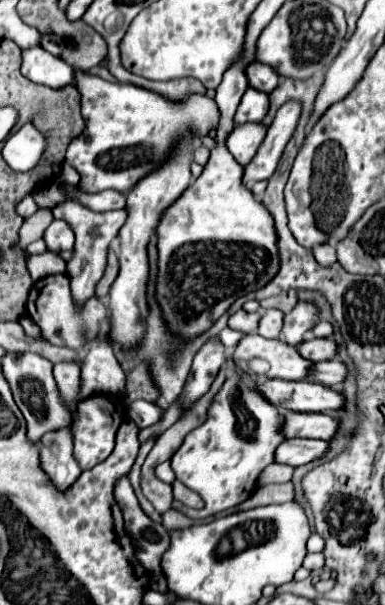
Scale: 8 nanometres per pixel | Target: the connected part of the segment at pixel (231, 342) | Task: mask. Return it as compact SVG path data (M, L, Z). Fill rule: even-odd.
M225 327L225 329L219 333L219 339L221 339L221 343L223 343L225 347L235 349L235 347L237 347L237 341L241 341L241 337L243 337L243 335L245 335L243 331L235 331L235 329Z

